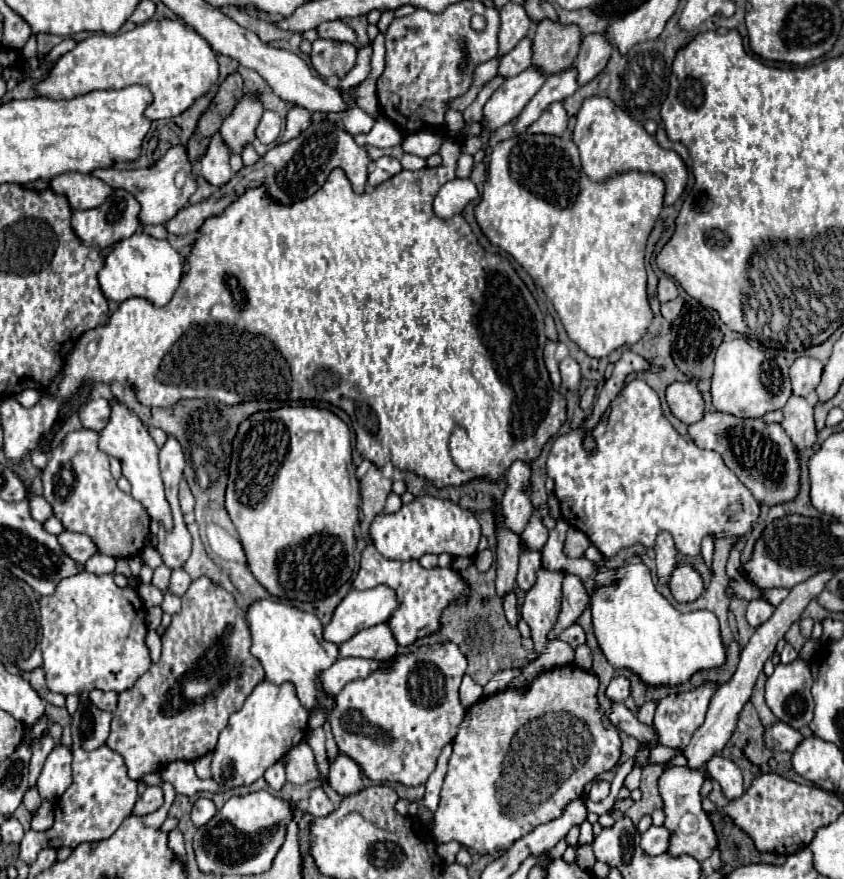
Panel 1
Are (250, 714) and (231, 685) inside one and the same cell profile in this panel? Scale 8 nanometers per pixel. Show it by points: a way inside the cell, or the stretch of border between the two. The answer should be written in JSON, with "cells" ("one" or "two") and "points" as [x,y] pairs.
{"cells":"two","points":[[213,753],[216,749],[220,732],[228,725],[230,716],[242,709],[246,698],[265,679]]}

